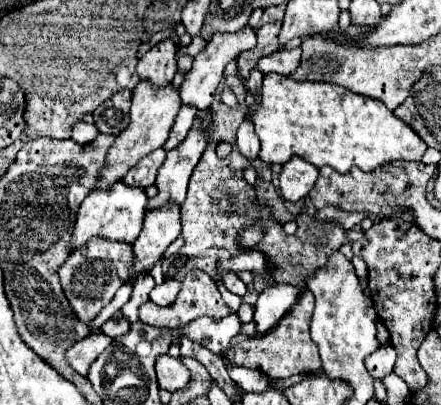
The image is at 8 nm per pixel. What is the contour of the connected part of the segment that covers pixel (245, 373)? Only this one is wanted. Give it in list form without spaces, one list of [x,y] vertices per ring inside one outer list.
[[[231,365],[229,369],[229,377],[243,389],[269,389],[269,377],[261,375],[259,371],[247,369],[247,367],[239,367],[239,365]]]

